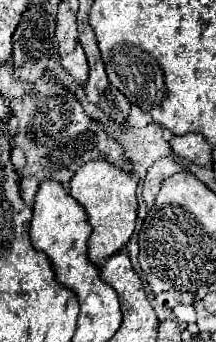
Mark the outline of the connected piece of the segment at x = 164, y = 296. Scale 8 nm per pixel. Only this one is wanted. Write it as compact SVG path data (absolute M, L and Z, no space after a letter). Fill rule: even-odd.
M165 291L157 295L157 303L163 307L173 309L175 305L193 305L195 295L193 293L175 293L175 291Z

